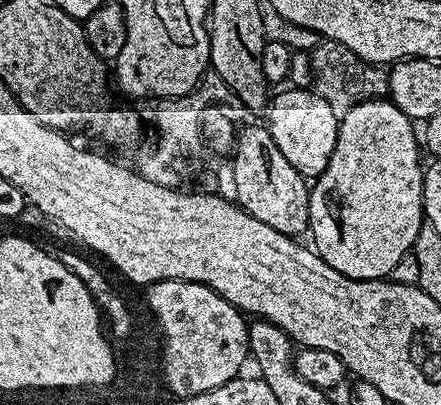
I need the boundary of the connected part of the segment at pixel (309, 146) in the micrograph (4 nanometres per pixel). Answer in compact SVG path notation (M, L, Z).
M287 87L287 92L282 92L278 97L269 101L265 109L264 127L270 132L273 142L276 142L276 149L295 167L295 169L305 178L317 178L328 166L332 158L332 150L335 146L335 140L338 137L339 116L332 112L332 107L324 102L313 90L305 88Z

